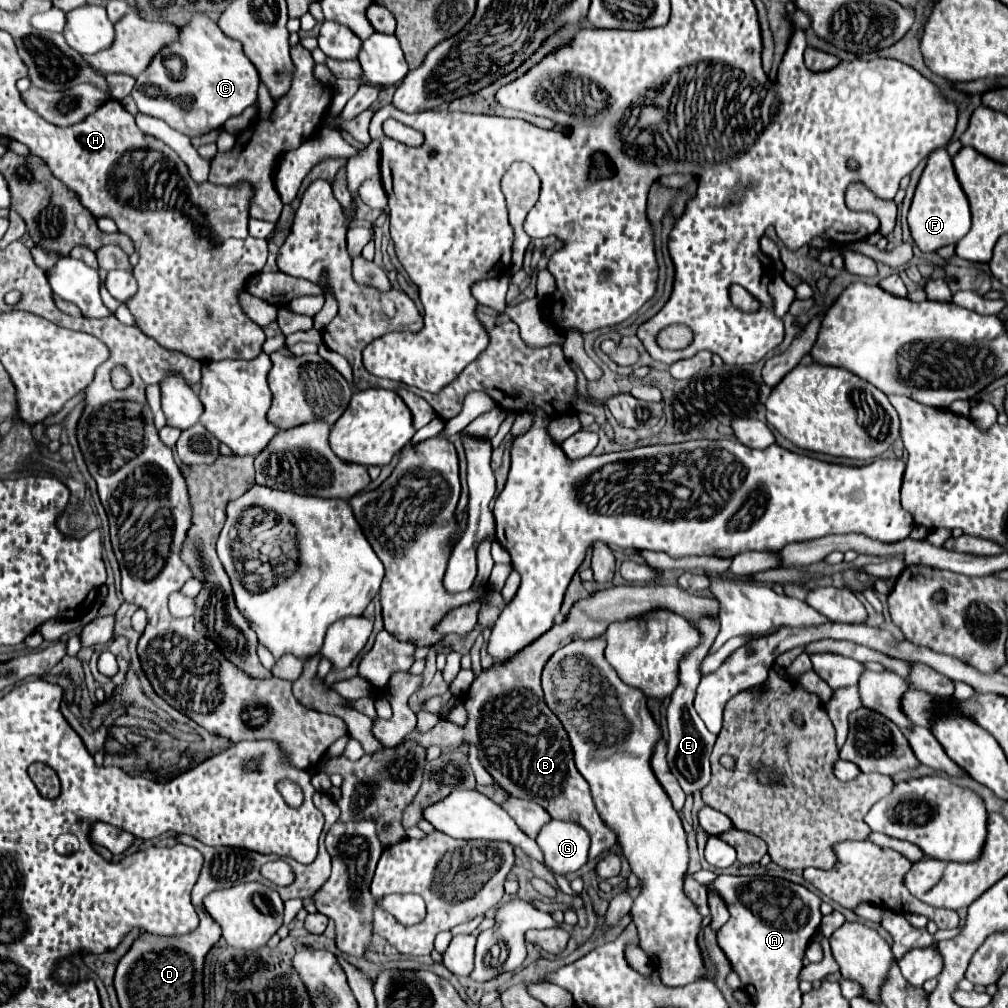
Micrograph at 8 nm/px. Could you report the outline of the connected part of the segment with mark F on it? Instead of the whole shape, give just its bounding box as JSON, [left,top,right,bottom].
[908,150,970,252]

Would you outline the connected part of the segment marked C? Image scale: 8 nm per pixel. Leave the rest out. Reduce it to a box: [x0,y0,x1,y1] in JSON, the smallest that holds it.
[132,14,258,136]

